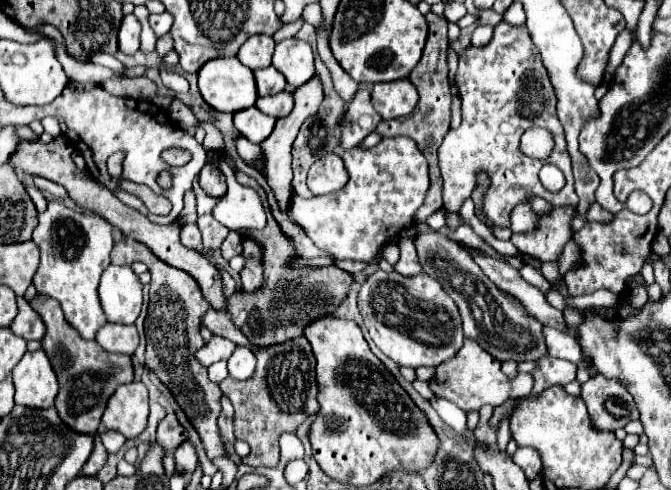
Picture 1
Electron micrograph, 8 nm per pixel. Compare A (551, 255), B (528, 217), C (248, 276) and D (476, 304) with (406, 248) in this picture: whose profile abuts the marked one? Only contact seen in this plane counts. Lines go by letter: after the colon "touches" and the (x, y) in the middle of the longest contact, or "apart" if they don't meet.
A: apart
B: apart
C: apart
D: touches (417, 255)

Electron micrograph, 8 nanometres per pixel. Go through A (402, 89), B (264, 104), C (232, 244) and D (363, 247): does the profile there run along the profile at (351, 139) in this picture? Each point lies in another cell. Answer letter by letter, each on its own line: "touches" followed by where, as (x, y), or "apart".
A: touches (374, 107)
B: apart
C: apart
D: touches (351, 148)

